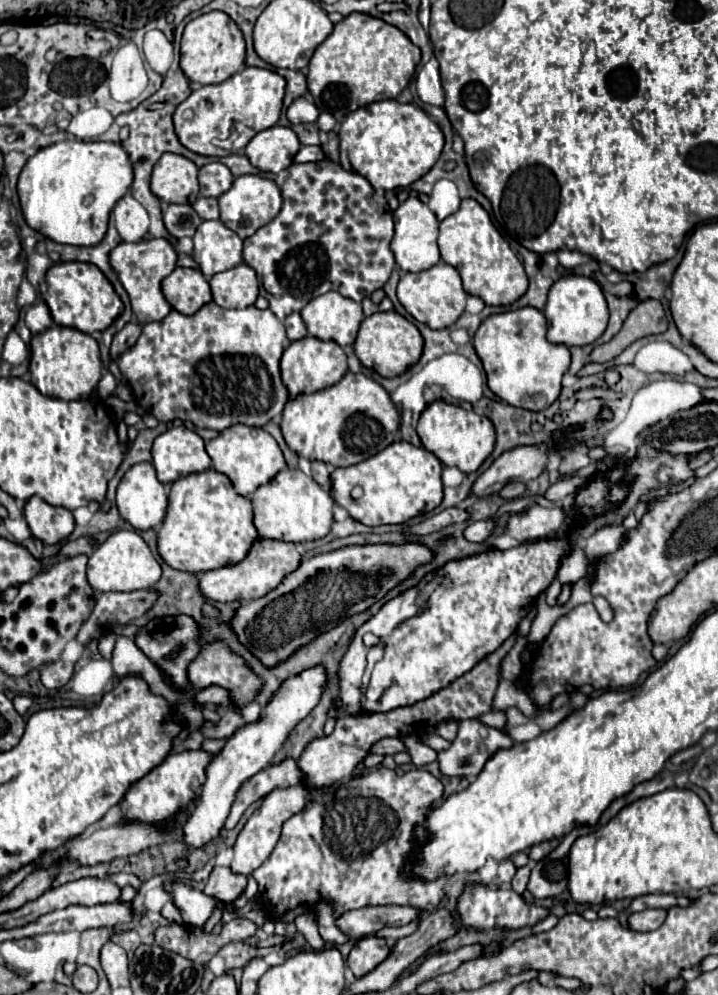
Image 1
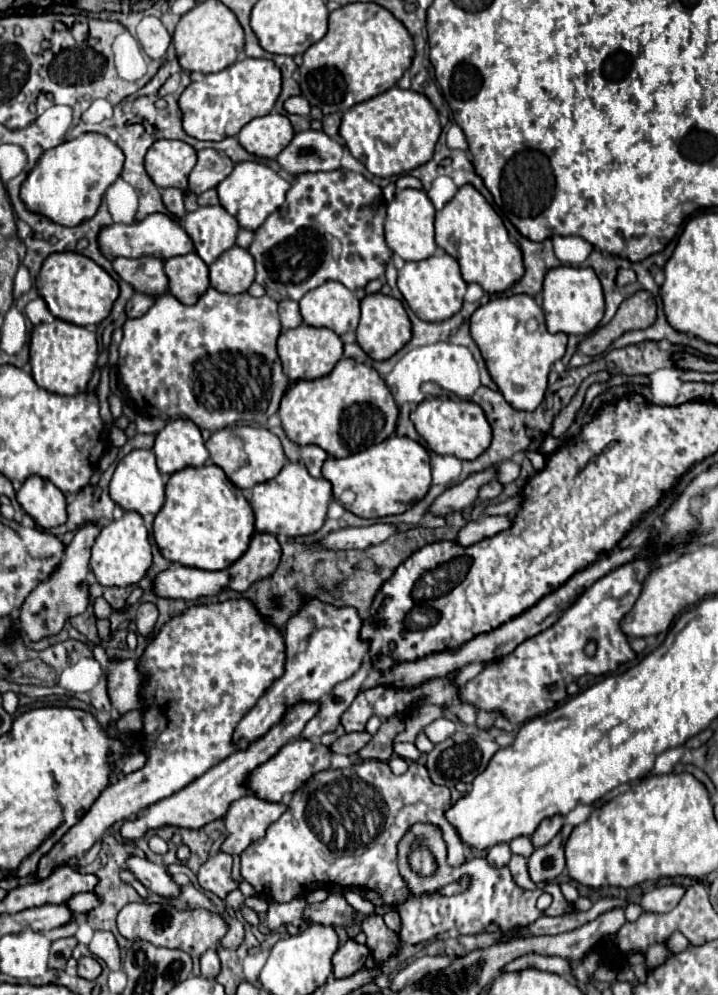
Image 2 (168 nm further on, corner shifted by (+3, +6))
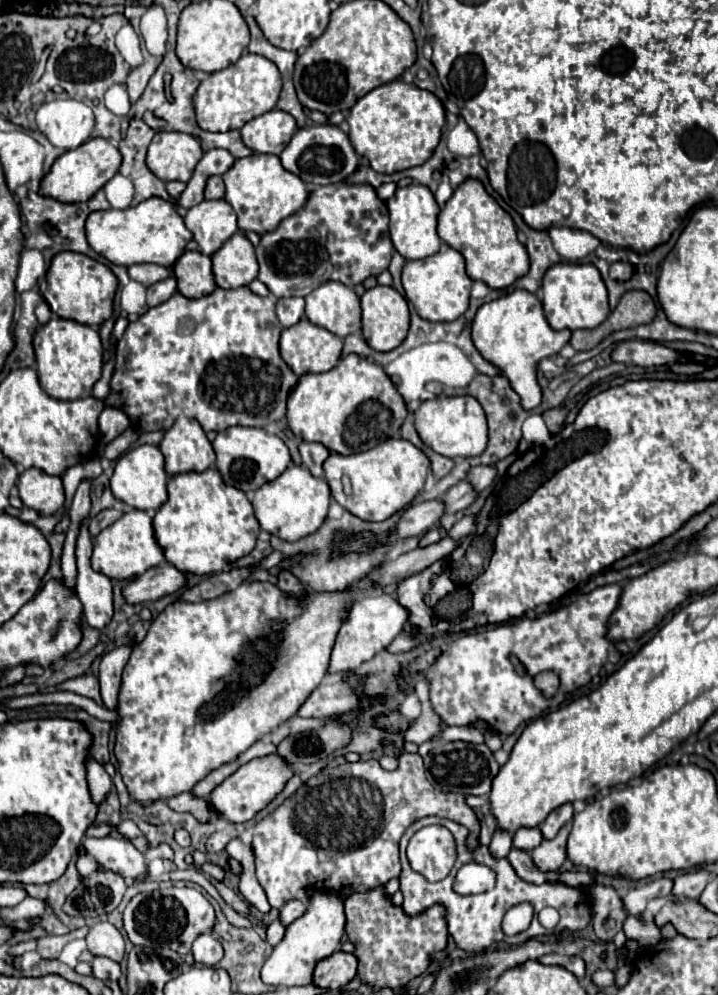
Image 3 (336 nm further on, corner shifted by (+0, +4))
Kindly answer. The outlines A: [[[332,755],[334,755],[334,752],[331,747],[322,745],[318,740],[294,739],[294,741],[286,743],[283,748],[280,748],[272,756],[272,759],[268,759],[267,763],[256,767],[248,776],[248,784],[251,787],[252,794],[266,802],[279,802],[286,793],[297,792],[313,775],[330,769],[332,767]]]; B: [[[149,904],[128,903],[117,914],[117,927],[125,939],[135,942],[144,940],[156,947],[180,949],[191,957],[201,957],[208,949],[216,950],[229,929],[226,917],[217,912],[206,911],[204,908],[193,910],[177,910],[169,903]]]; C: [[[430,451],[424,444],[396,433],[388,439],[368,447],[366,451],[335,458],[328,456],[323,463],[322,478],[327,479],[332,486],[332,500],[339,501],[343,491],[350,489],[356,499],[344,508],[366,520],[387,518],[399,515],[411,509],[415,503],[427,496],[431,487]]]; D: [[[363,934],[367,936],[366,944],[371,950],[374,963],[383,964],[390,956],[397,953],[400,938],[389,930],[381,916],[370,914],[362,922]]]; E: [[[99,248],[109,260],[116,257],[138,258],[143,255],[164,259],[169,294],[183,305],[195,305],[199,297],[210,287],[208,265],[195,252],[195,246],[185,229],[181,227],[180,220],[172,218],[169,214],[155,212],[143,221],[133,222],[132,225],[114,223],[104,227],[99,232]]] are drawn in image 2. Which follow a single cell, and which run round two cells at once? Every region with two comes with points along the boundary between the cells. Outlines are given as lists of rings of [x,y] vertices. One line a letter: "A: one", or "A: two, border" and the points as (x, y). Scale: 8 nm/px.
A: one
B: one
C: one
D: one
E: two, border (194, 252), (171, 256), (165, 260)

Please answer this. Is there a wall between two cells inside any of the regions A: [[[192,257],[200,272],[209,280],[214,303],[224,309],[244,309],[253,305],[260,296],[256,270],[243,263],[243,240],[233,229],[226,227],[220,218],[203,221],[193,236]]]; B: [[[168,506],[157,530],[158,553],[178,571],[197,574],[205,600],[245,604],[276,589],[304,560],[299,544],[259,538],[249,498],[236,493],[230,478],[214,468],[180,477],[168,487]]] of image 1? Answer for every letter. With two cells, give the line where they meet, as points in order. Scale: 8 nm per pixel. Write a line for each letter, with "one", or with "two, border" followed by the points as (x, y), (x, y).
A: two, border (242, 263), (216, 272), (208, 279)
B: two, border (259, 538), (251, 545), (242, 560), (197, 574)

